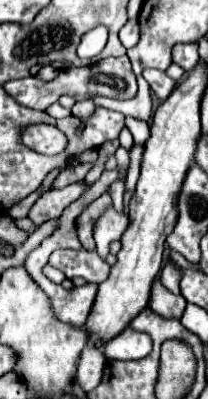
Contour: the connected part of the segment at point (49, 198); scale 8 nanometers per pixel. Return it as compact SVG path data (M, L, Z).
M82 180L82 182L70 184L70 186L62 188L62 190L48 190L48 192L44 192L44 194L36 200L36 204L32 206L28 218L30 218L36 226L40 226L40 224L44 224L44 222L48 222L48 220L58 218L68 204L72 204L74 200L78 200L78 198L82 196L82 192L86 190L86 186L88 186L88 184Z

